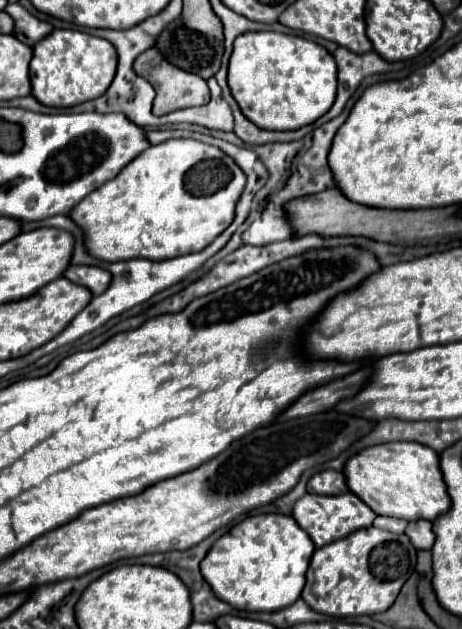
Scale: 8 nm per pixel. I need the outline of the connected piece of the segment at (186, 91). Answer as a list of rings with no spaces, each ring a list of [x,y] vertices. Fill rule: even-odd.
[[[152,47],[136,57],[134,71],[136,71],[136,75],[148,79],[156,91],[154,109],[152,109],[154,115],[166,115],[166,113],[172,113],[176,109],[198,107],[198,105],[206,105],[210,101],[210,89],[208,89],[204,79],[200,79],[198,75],[192,75],[192,73],[180,71],[178,67],[166,63],[166,59],[162,59],[162,55],[156,53],[156,49],[152,49]]]

